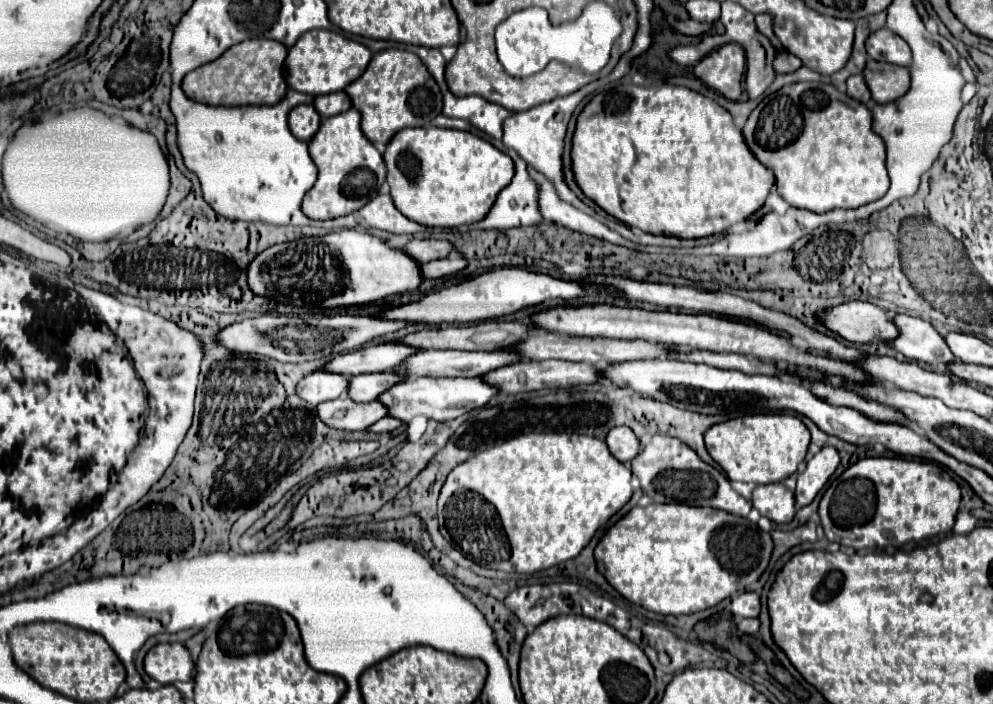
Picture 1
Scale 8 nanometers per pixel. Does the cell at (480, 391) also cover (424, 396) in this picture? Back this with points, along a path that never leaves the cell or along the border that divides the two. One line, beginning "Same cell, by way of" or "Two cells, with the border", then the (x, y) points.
Same cell, by way of (452, 393)

